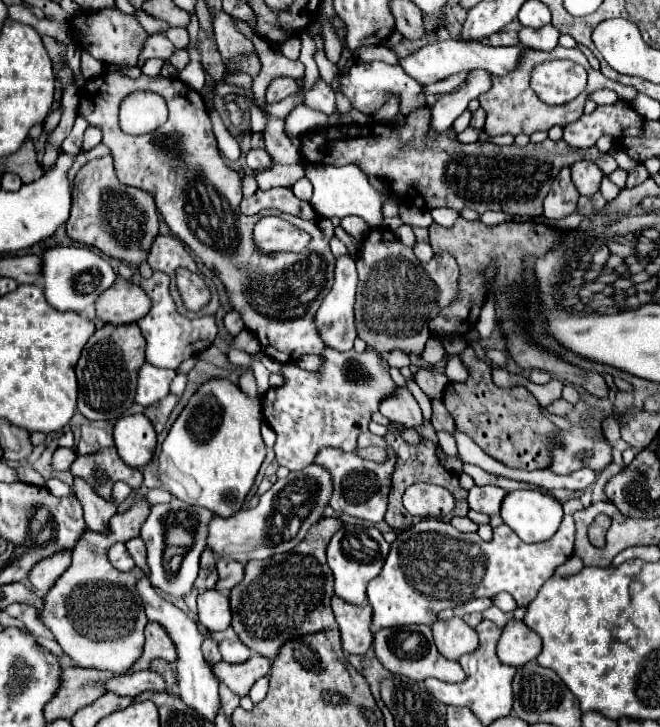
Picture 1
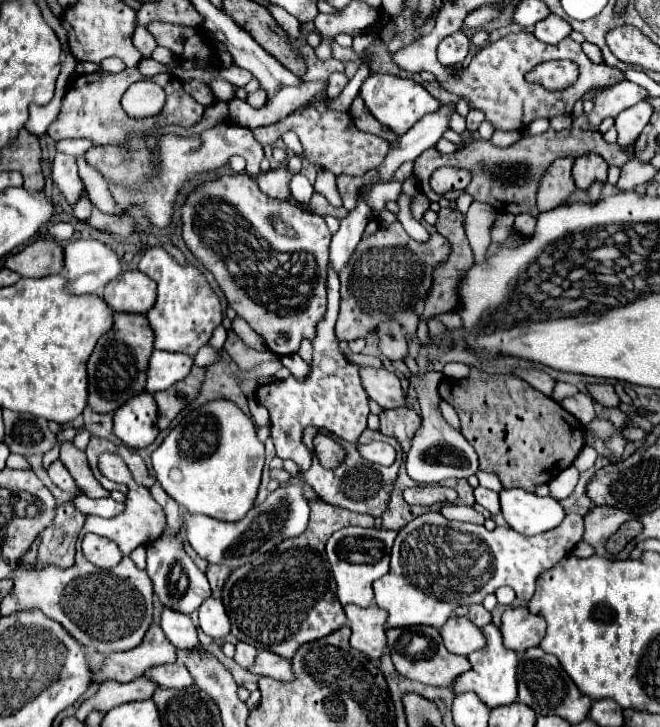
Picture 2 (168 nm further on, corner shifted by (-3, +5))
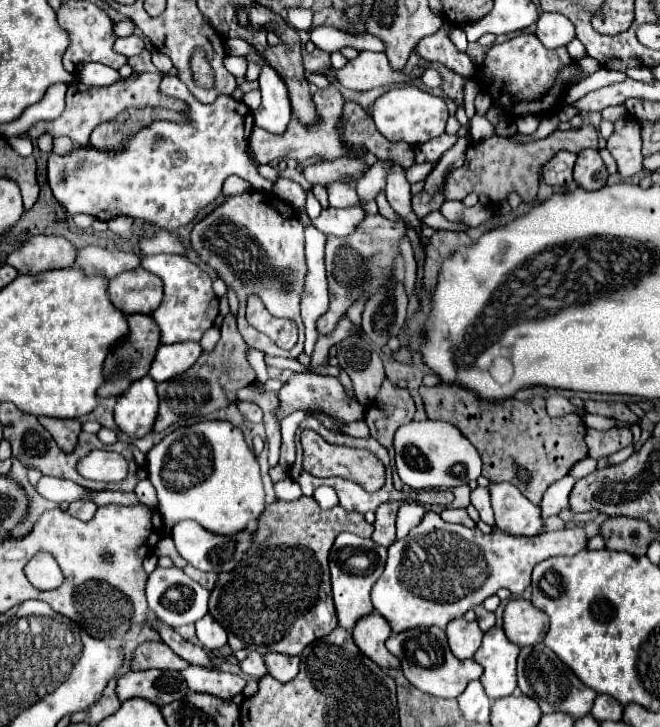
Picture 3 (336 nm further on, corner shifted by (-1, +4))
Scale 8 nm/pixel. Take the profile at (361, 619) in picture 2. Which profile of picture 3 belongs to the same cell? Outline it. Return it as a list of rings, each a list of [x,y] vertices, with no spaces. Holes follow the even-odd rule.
[[[375,611],[369,615],[363,615],[353,627],[355,645],[381,669],[399,667],[399,659],[391,655],[385,647],[385,641],[389,639],[389,635],[391,635],[391,627]]]

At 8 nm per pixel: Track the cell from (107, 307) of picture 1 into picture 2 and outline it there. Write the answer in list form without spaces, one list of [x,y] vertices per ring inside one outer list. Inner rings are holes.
[[[127,270],[105,286],[103,298],[113,312],[145,314],[157,300],[157,284],[139,270]]]

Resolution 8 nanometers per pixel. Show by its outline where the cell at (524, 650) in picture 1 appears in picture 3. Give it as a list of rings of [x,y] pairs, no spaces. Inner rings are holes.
[[[511,599],[503,615],[503,631],[507,639],[519,647],[541,643],[549,629],[549,617],[535,609],[531,601]]]

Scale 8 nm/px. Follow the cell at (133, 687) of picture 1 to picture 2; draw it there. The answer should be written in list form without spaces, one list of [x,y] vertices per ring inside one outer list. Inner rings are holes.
[[[181,662],[161,664],[157,668],[147,670],[145,676],[149,676],[149,680],[157,680],[157,684],[161,684],[161,688],[187,688],[187,686],[195,684],[189,670]]]

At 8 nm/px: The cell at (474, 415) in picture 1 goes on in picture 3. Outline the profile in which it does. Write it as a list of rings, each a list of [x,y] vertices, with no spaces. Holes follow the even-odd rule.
[[[439,383],[435,387],[421,385],[419,393],[423,397],[429,419],[435,419],[435,421],[439,419],[455,425],[477,447],[483,459],[483,477],[491,479],[493,483],[501,483],[501,481],[513,483],[533,505],[541,503],[545,489],[553,481],[565,477],[577,461],[587,457],[587,445],[583,441],[587,427],[583,419],[575,413],[563,415],[563,417],[549,417],[545,411],[543,397],[531,397],[529,401],[519,401],[515,397],[507,397],[503,401],[483,401],[469,389],[463,389],[461,385],[447,385],[447,383]]]

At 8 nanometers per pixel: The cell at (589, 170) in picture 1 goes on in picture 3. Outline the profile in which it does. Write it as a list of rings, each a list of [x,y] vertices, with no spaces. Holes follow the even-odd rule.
[[[585,149],[577,155],[573,179],[581,189],[587,189],[587,191],[595,191],[595,189],[605,187],[607,169],[605,169],[603,159],[599,157],[599,151]]]

